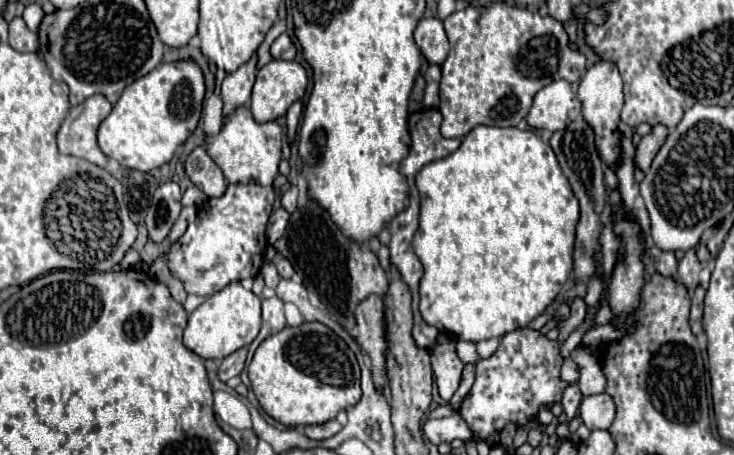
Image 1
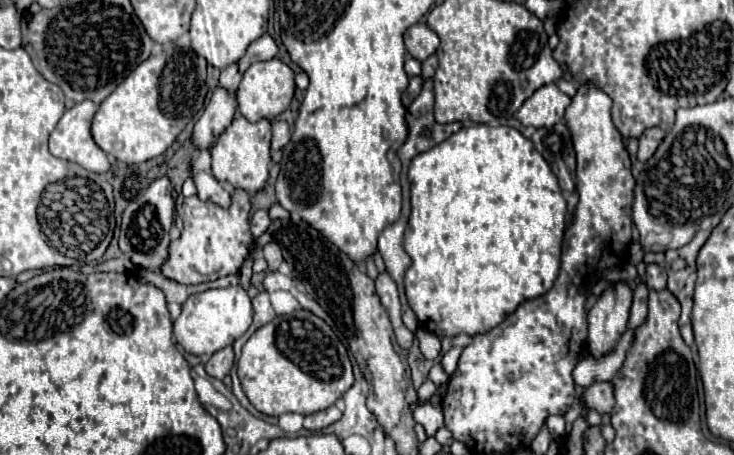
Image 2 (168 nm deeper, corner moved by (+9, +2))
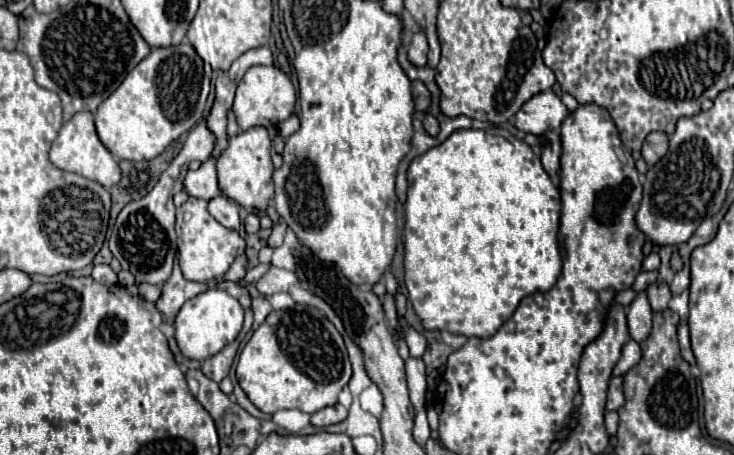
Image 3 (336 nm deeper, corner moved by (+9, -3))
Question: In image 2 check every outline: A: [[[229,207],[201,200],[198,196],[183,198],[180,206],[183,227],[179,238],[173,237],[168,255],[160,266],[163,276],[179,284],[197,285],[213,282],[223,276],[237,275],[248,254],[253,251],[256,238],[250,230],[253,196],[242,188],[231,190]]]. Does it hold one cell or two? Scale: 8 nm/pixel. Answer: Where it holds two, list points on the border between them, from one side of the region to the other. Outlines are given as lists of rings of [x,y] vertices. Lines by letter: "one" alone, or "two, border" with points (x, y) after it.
A: one

